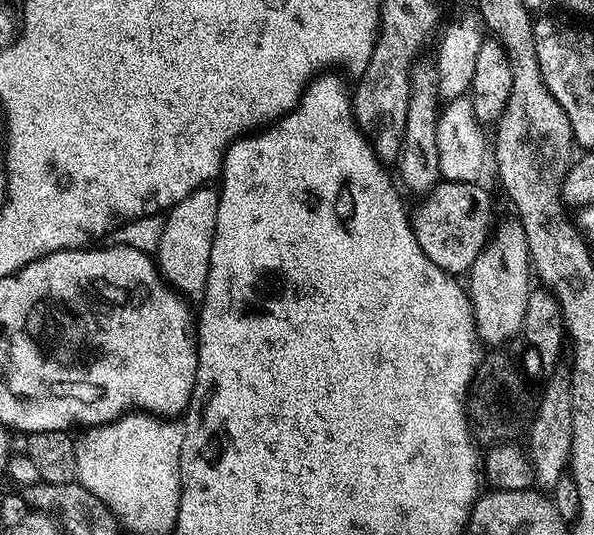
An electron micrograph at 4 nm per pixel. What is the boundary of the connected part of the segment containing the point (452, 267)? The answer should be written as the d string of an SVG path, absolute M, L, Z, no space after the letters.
M440 181L439 185L426 195L425 204L413 212L413 225L417 244L421 244L421 252L425 252L425 256L429 256L429 260L433 260L433 264L437 264L437 268L441 268L452 276L463 276L470 271L473 260L477 260L477 256L487 245L489 235L493 230L491 198L481 187L482 185L469 182Z

